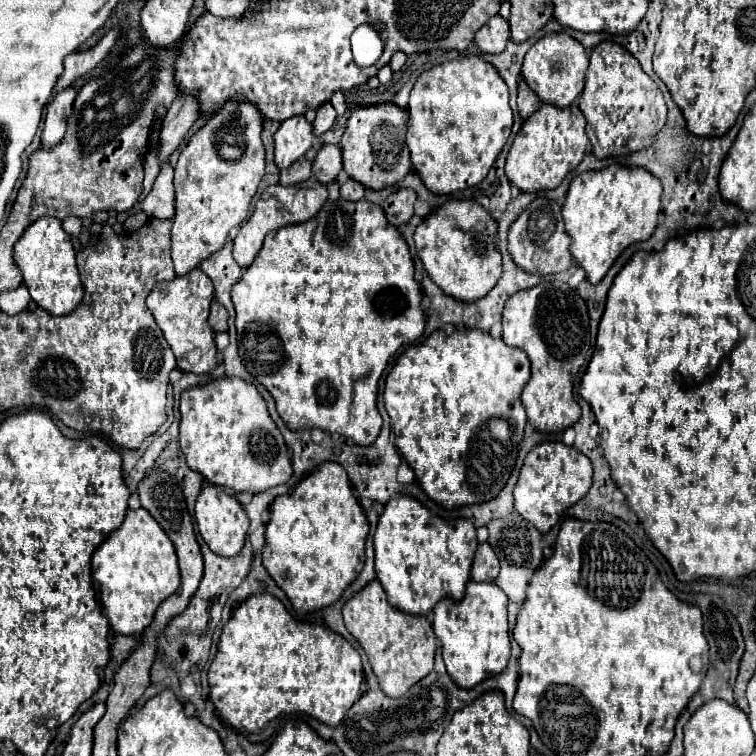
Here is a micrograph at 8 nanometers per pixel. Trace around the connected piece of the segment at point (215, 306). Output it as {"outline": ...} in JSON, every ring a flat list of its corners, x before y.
{"outline":[[218,300,212,302,210,306,210,318,208,318,212,330,218,332,226,332,226,322,228,322,228,312,222,308,222,304,218,304]]}

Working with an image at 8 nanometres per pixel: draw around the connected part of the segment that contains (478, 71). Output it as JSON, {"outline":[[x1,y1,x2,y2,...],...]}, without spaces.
{"outline":[[480,56,444,62,426,70,414,84,408,104,406,144,416,174,434,194,470,188,488,176,512,130,506,82]]}

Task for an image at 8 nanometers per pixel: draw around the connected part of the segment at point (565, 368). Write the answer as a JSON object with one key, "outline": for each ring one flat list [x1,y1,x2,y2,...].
{"outline":[[542,280,542,284,508,298,502,314,502,340,522,348,532,364,532,378,522,390,522,404,528,422,540,432,564,432,580,420,580,406,574,400,574,374,586,362,592,342,588,310,584,300,568,284]]}

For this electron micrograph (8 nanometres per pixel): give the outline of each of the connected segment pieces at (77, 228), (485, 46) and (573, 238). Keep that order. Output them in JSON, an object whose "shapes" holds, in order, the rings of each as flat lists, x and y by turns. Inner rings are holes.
{"shapes":[[[70,216,70,218,62,220,62,228,64,228,70,236,78,238,78,236,80,236,80,232,82,232,82,220,80,220,80,218,76,218,76,216]],[[494,16,490,22,486,22,478,32,476,32,476,46,482,52,498,54,506,48,506,42,510,38,510,28,508,22,502,16]],[[608,166,600,172,578,174,562,206,564,230,570,236,570,252,584,268,590,284,598,284,624,248,648,240,658,226,662,184,642,168]]]}

